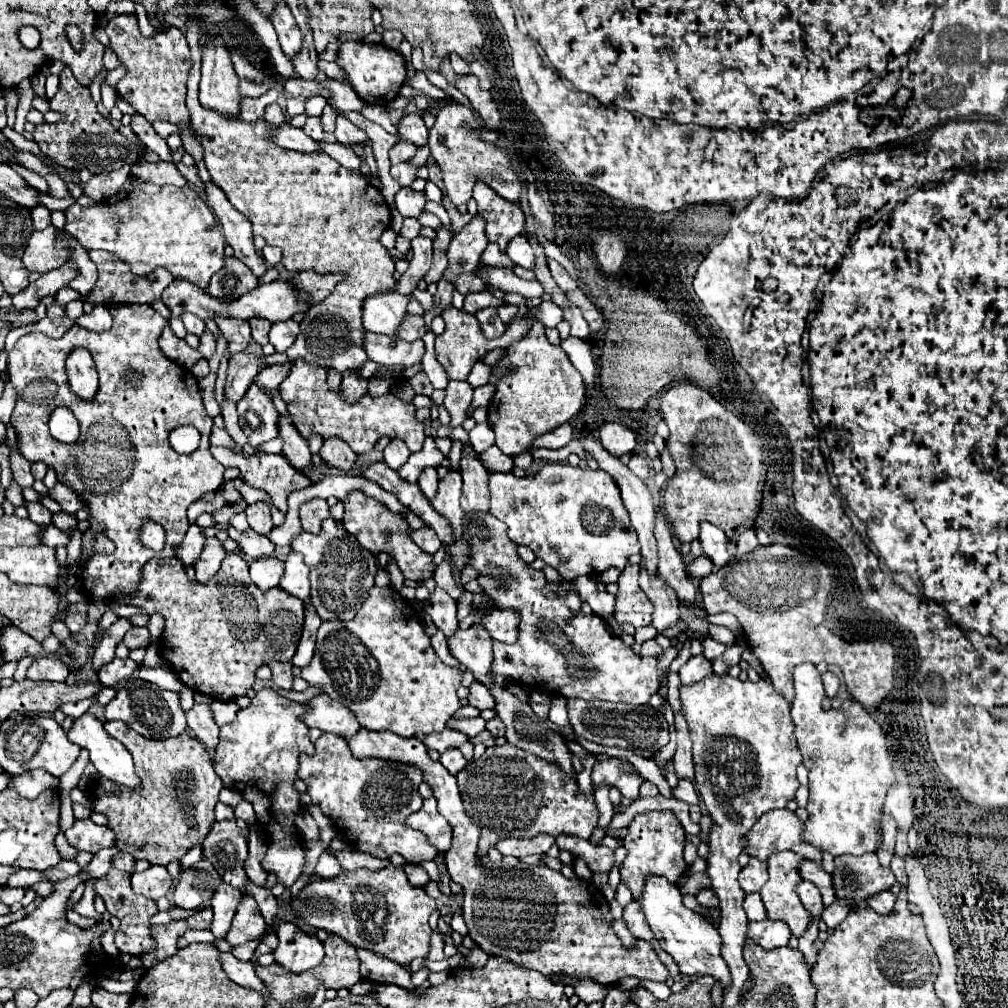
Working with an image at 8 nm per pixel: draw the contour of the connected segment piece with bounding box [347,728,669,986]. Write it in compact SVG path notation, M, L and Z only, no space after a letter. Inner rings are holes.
M359 728L359 732L351 738L347 738L347 744L355 758L383 758L383 760L397 760L405 764L415 764L425 774L425 782L435 790L435 798L439 802L441 814L447 818L447 822L453 826L453 842L449 850L445 852L447 870L453 882L463 886L463 918L469 928L469 936L473 942L485 950L491 956L501 956L517 966L539 970L541 974L563 974L579 980L593 980L603 986L619 984L623 978L639 978L639 980L653 980L653 982L665 982L669 972L663 966L663 962L657 958L653 946L645 940L637 940L633 948L625 948L617 934L613 932L613 916L609 912L609 904L603 898L601 890L593 882L585 882L581 878L565 878L561 872L551 870L547 866L529 866L529 868L513 868L513 878L507 878L511 874L489 874L489 868L477 858L477 842L479 842L479 828L471 822L471 818L463 810L463 802L457 788L457 778L449 774L439 762L433 762L425 750L425 744L421 740L413 738L401 738L389 730L367 730ZM517 902L529 902L529 904L545 904L543 910L515 910Z

